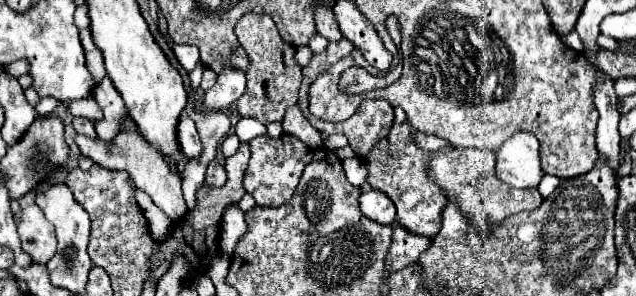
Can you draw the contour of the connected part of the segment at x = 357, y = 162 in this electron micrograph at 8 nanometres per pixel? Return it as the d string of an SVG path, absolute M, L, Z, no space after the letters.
M352 157L352 159L344 159L342 161L342 167L344 167L344 173L348 181L354 185L354 187L364 187L366 185L366 177L368 177L368 171L366 165L364 165L364 159L360 157Z

